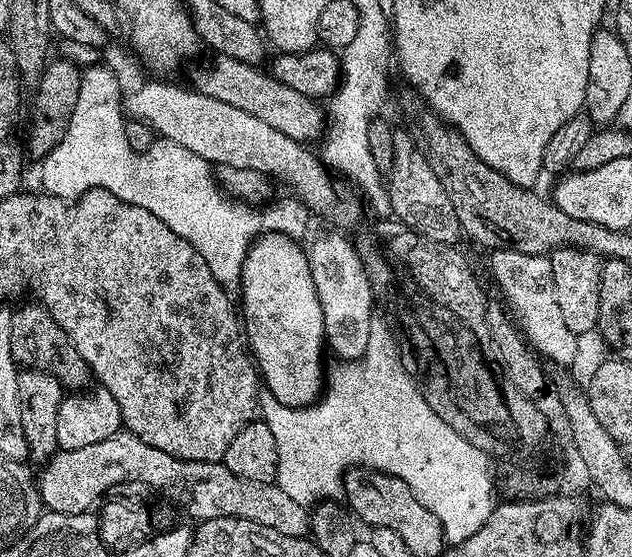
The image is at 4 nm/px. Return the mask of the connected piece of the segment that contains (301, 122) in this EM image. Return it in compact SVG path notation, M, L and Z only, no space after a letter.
M221 54L213 59L211 64L195 70L192 81L195 92L208 94L208 98L220 98L220 102L228 102L228 106L236 106L236 110L248 110L248 114L256 114L260 122L268 122L268 126L280 130L280 134L288 134L293 140L311 142L323 135L324 112L314 105L317 103L311 97L292 90L292 86L284 86L269 71L261 72L261 67Z

